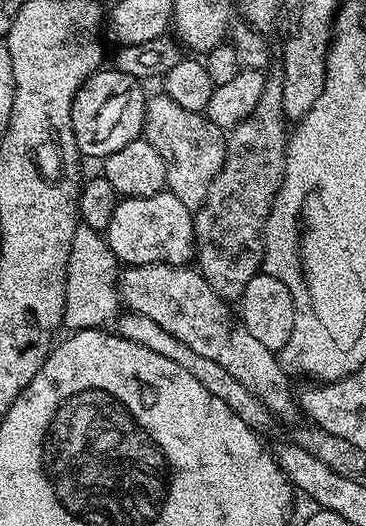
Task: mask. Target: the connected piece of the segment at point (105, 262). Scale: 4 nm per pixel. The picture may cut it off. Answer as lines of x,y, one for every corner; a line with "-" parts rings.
83,224
77,225
67,258
66,296
64,297
63,327
70,332
101,329
117,315
116,283
120,262
108,247
103,235

